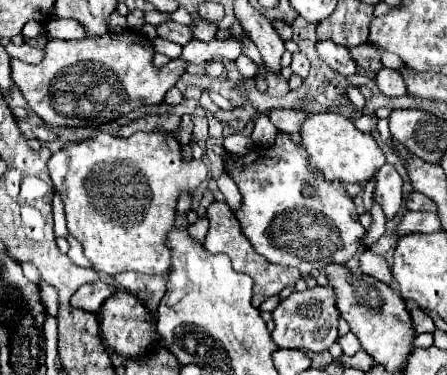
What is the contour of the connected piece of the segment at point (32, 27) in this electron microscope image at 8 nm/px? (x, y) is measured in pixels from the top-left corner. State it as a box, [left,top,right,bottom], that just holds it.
[23,20,45,38]

